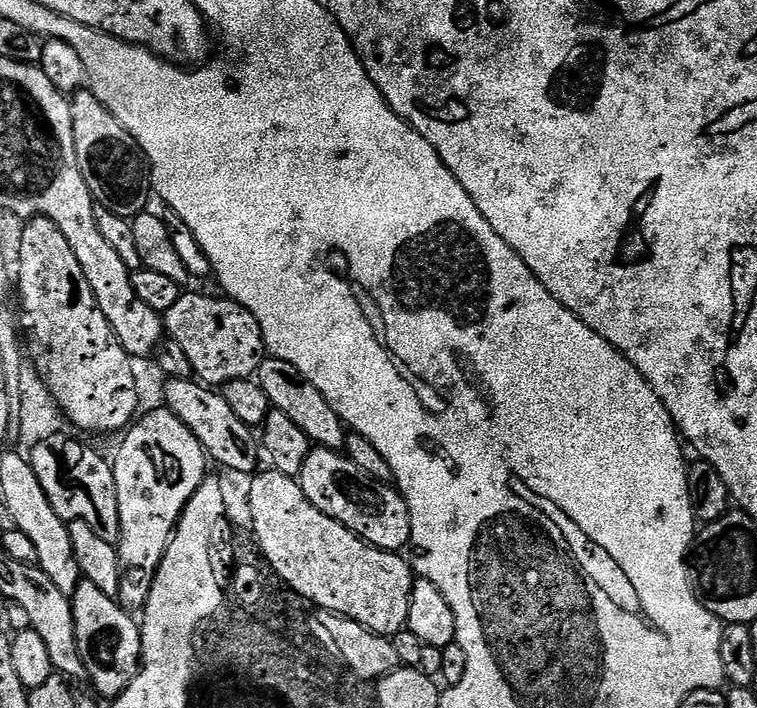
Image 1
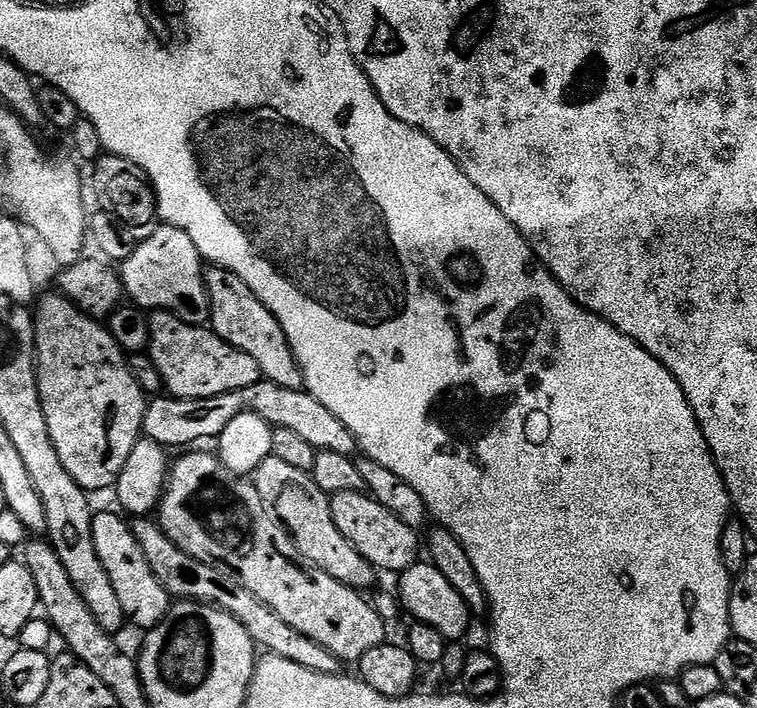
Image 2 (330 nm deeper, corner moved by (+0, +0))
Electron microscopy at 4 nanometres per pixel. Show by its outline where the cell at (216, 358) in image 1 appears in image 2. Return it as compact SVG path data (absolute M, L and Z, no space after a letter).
M159 310L153 311L150 319L150 357L161 376L167 395L178 400L214 398L214 394L226 394L230 390L254 386L262 378L258 362L254 362L250 354L242 354L242 350L230 346L211 327L187 324L171 312Z

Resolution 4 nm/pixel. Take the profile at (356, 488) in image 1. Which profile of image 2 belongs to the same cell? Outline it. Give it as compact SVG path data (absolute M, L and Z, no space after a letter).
M339 492L331 497L331 501L334 526L338 526L342 538L346 538L346 542L350 542L350 546L354 546L362 558L369 560L373 568L381 573L399 574L417 563L419 556L416 555L422 552L421 537L420 540L416 537L419 536L417 529L406 526L406 522L386 510L386 506L364 492Z

